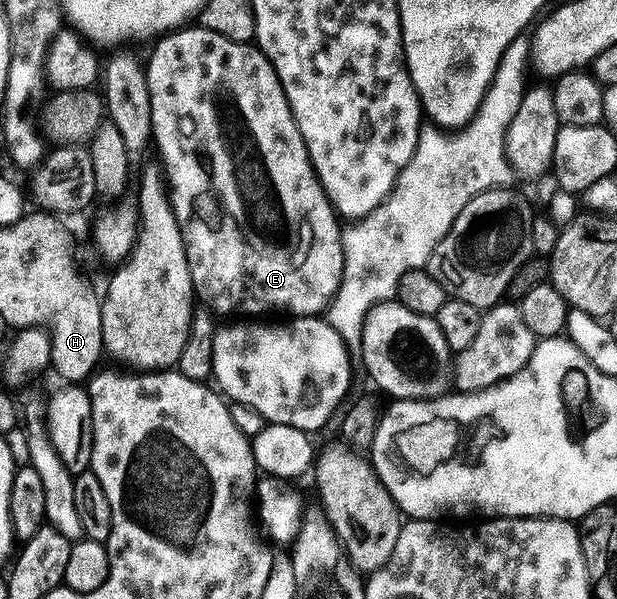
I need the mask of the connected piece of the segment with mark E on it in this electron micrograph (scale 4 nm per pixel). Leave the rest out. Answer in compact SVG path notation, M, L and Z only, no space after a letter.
M182 26L171 30L157 41L158 45L150 52L150 61L145 61L148 94L152 106L152 138L158 142L162 154L164 180L168 185L170 204L182 231L182 241L186 247L186 257L190 267L190 282L195 293L202 292L201 299L209 304L215 313L247 312L247 317L258 318L261 312L290 312L295 317L313 316L321 313L334 299L342 281L344 254L342 253L342 233L339 217L330 199L322 193L318 177L308 158L304 138L294 121L292 110L286 101L284 90L278 81L276 70L268 58L253 43L232 42L220 34L201 26Z

